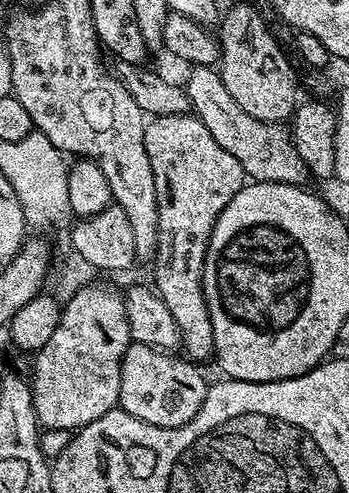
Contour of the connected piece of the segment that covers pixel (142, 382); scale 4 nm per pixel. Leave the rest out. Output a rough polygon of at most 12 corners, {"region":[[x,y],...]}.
{"region":[[132,342],[119,407],[180,427],[207,396],[194,362]]}

